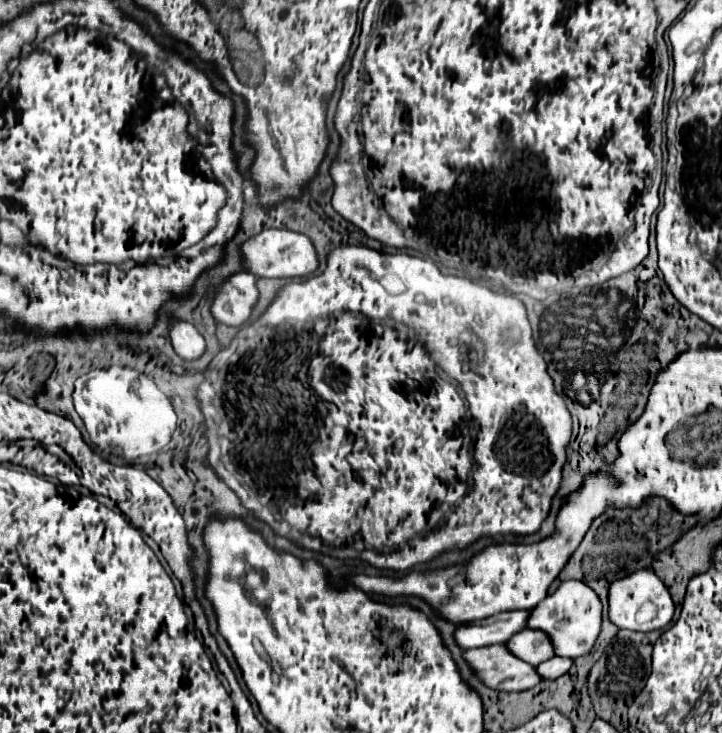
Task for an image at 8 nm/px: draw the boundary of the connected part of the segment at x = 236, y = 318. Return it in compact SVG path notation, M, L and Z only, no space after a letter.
M238 272L226 278L218 288L214 288L210 312L216 322L228 326L242 326L250 318L256 298L256 278L248 272Z

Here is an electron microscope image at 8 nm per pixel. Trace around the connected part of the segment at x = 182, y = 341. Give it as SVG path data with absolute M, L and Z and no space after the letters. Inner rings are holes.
M172 318L168 330L170 330L170 344L178 356L182 356L184 360L196 360L202 356L206 344L192 324Z

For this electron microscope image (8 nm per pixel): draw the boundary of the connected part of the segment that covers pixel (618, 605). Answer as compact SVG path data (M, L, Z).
M642 568L630 576L618 578L608 588L608 618L614 626L636 632L652 632L664 628L674 616L674 604L670 592L662 580L652 572L652 568Z

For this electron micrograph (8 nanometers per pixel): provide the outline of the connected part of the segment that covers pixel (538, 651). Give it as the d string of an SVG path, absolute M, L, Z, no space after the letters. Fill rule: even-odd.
M520 630L506 642L506 648L510 654L514 654L516 658L520 658L532 666L540 664L542 660L552 658L552 644L548 644L548 640L544 640L544 636L540 636L540 632Z

